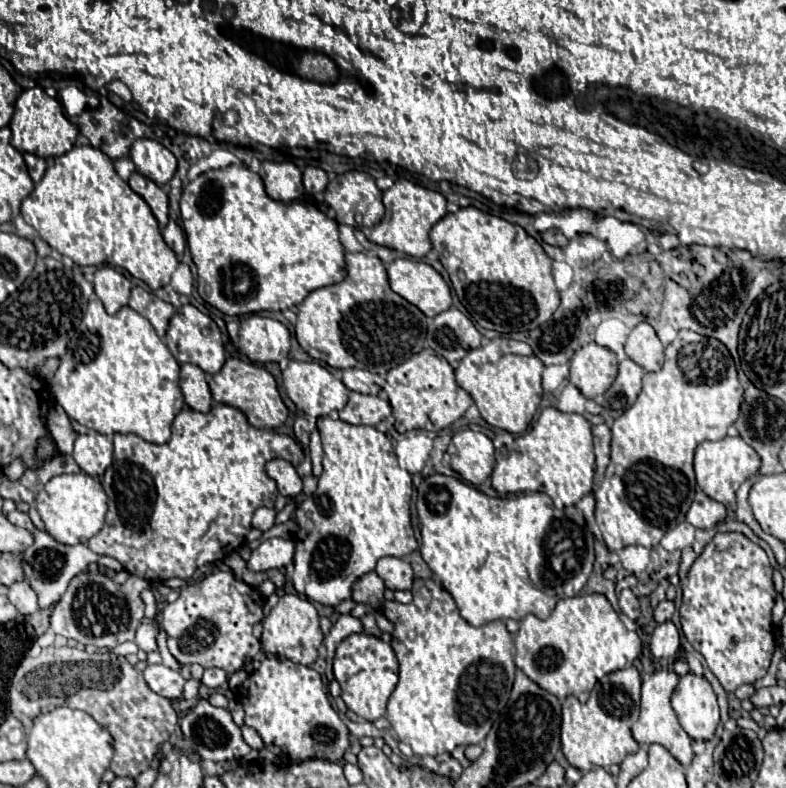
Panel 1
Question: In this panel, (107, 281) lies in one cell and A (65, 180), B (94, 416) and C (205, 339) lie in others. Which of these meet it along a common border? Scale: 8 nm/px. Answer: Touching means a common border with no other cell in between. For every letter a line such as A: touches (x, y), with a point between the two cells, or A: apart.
A: touches (103, 265)
B: touches (105, 308)
C: apart

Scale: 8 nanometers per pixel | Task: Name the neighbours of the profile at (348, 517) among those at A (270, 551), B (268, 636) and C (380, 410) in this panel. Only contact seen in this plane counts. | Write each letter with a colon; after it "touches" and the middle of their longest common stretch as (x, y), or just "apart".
A: touches (294, 550)
B: touches (305, 596)
C: touches (356, 424)

